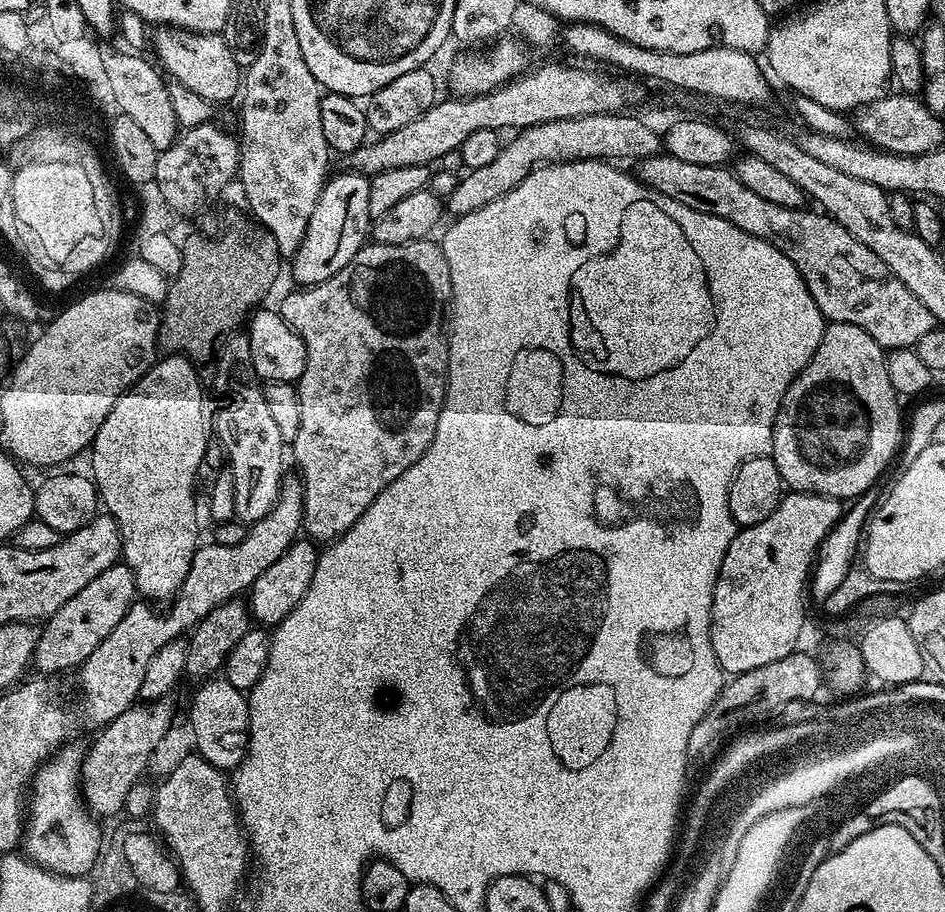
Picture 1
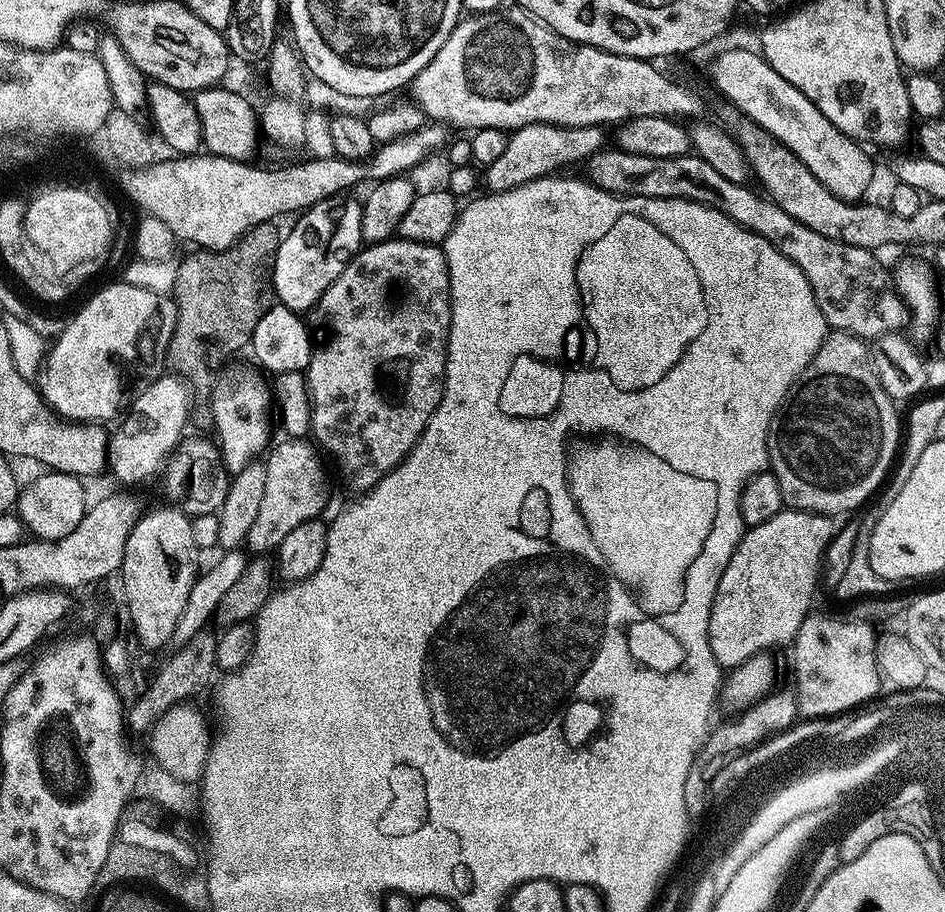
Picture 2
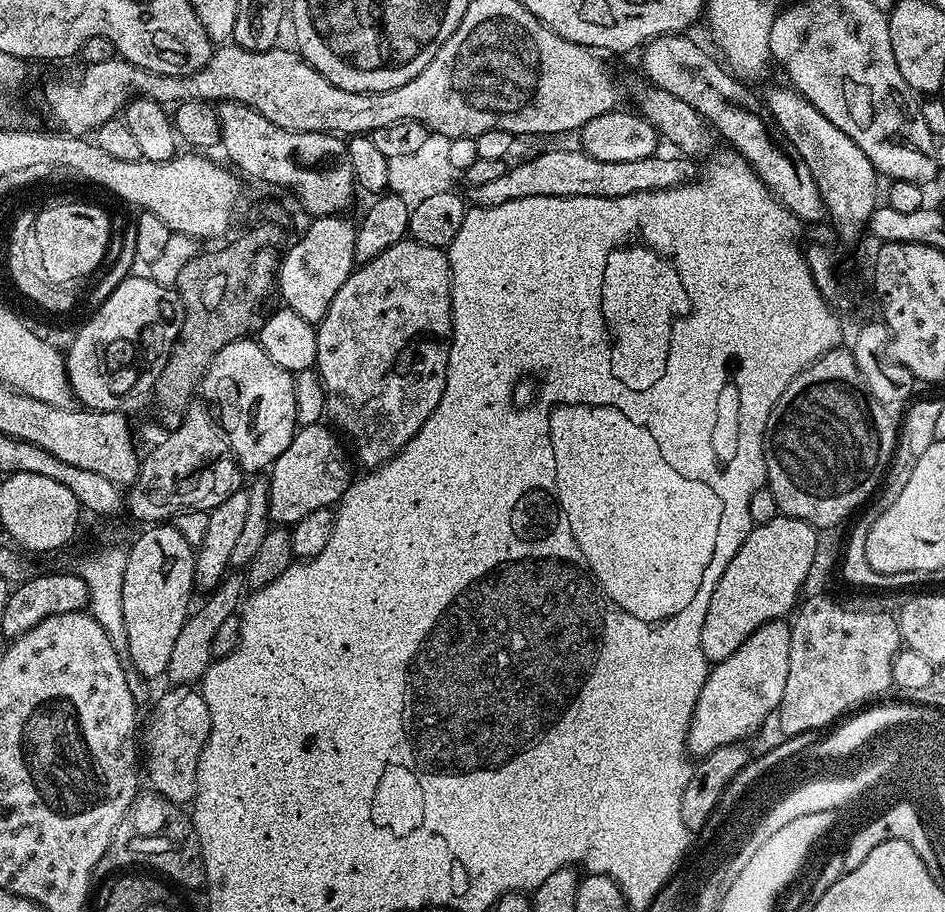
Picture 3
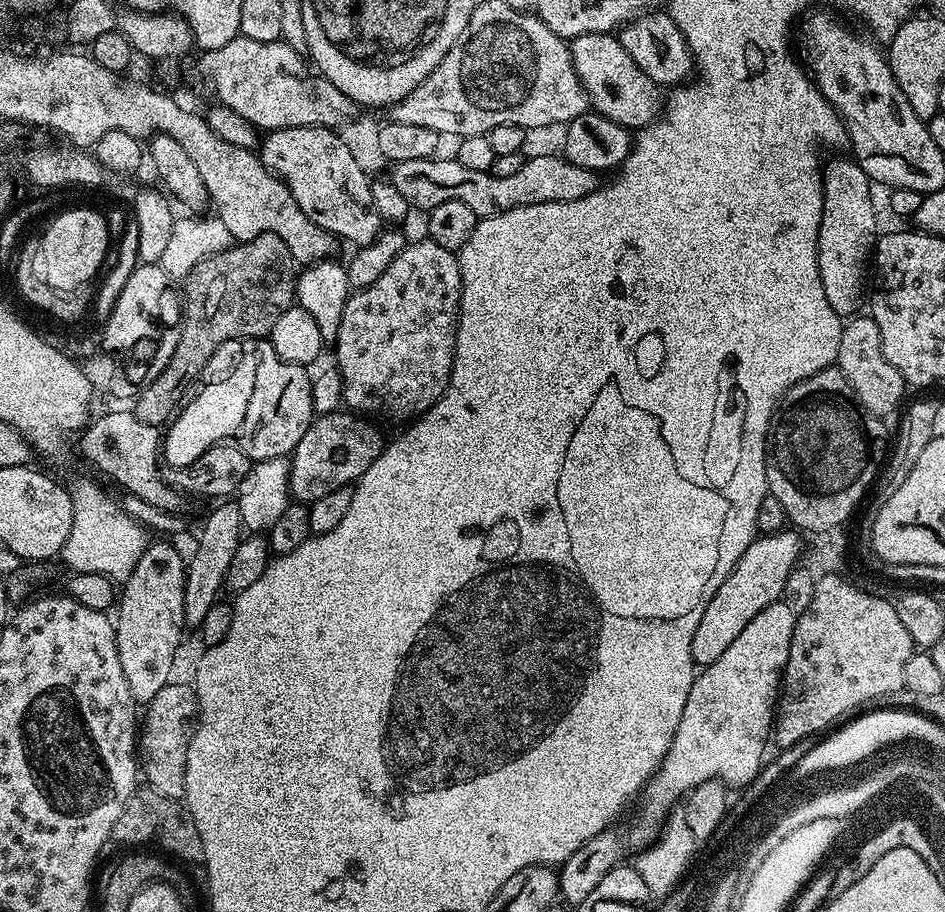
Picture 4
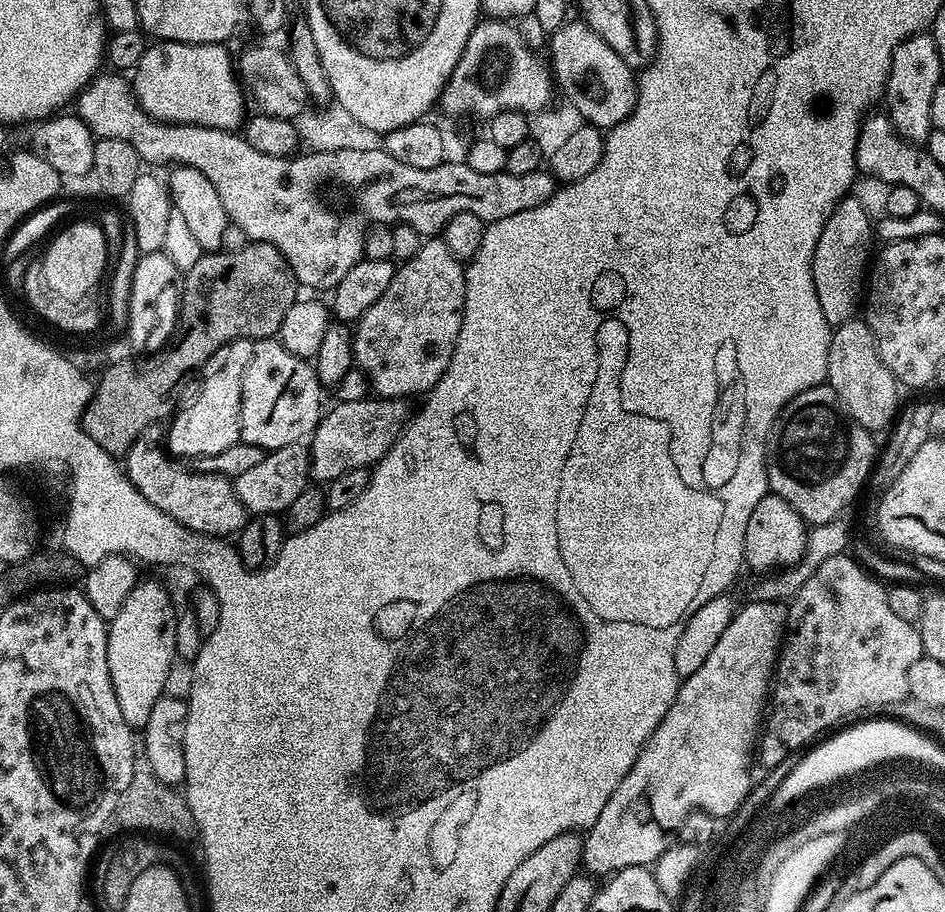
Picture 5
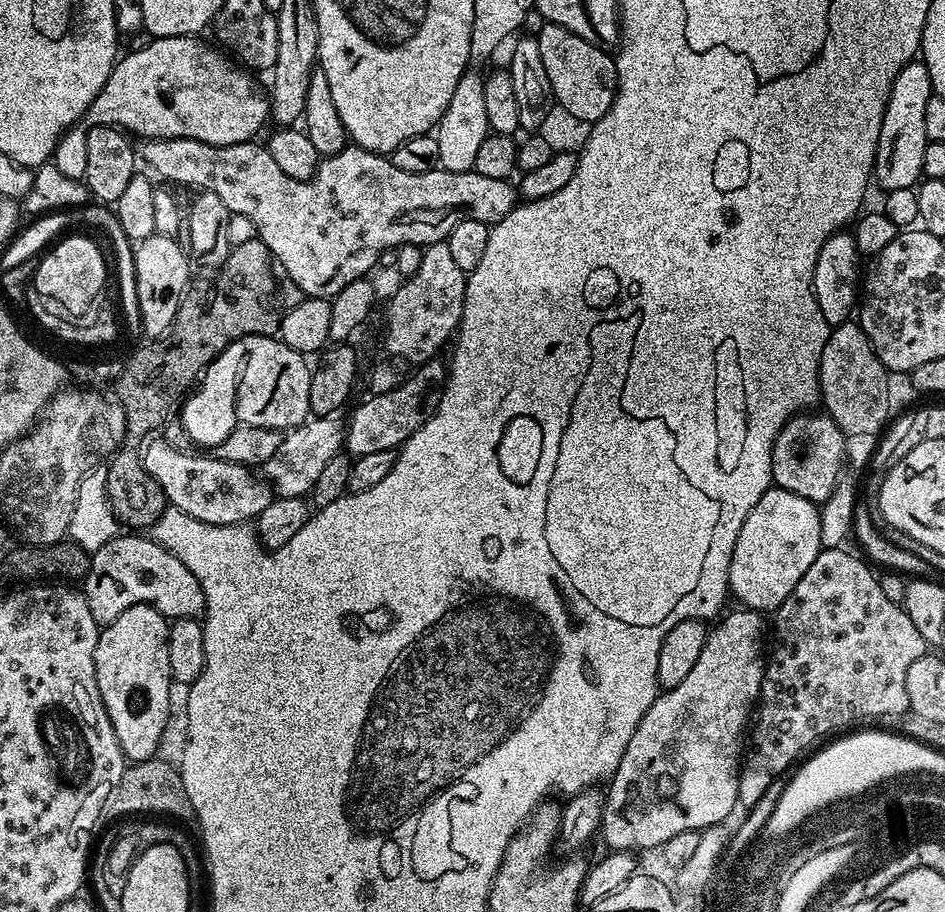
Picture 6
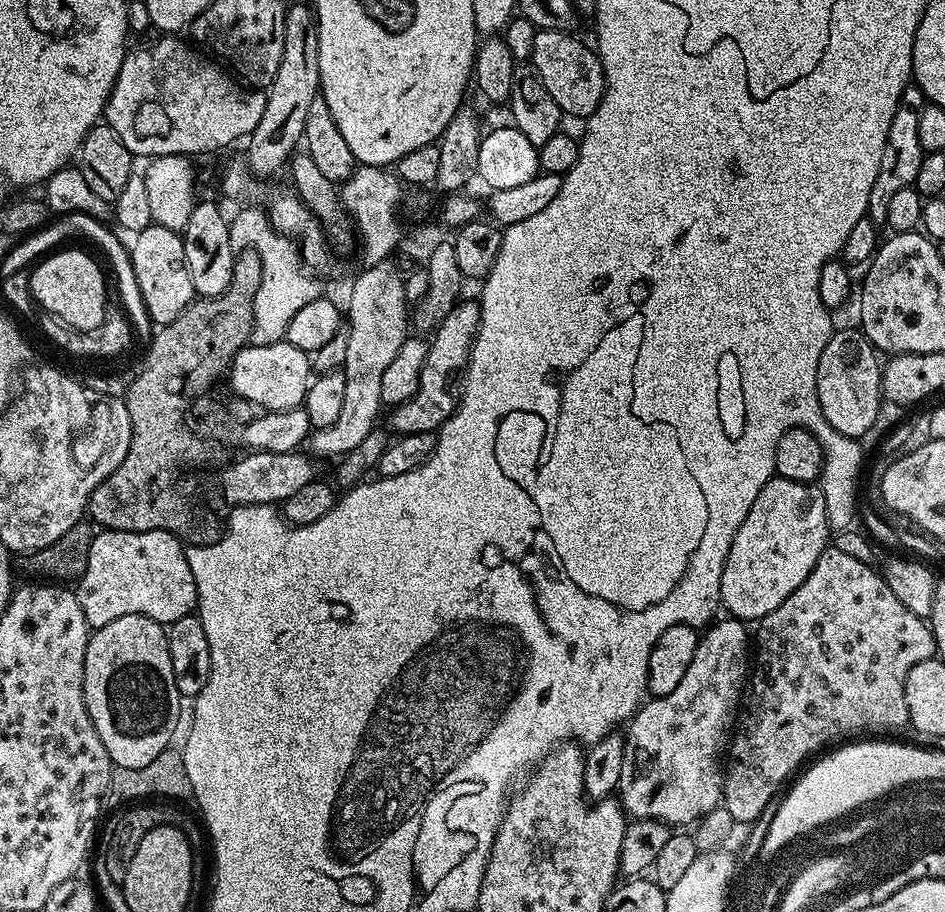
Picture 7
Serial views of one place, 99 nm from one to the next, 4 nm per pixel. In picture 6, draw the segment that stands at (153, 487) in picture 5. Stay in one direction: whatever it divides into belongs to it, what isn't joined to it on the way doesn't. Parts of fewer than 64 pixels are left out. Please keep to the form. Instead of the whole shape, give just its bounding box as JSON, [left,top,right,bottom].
[143,439,274,524]

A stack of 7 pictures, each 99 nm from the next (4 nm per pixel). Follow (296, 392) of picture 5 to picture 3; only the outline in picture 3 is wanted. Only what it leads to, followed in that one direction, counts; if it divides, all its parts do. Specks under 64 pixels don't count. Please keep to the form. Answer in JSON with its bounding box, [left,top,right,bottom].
[203,338,298,474]

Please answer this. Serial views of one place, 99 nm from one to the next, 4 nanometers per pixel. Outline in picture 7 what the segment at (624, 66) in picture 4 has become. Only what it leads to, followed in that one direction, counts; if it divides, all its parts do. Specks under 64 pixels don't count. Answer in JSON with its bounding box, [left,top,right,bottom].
[532,29,604,117]

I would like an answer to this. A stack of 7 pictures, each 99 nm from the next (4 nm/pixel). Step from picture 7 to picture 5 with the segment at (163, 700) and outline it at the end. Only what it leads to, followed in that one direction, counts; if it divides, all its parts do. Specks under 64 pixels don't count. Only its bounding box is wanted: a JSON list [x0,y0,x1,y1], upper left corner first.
[106,579,178,730]

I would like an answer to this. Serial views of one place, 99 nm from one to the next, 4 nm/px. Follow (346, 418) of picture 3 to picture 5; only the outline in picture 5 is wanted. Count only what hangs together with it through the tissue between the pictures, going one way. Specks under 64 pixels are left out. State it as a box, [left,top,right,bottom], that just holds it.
[352,239,466,400]

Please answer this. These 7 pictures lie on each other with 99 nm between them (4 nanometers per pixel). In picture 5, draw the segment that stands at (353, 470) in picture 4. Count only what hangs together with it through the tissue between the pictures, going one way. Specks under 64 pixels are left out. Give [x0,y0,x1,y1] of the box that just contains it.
[310,398,409,482]

